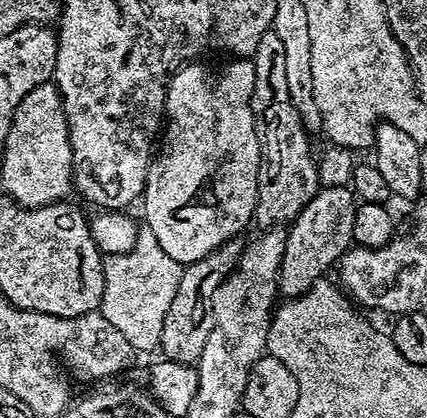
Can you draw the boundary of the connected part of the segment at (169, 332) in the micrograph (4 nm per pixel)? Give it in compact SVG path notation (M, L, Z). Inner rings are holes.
M240 238L227 240L222 246L206 254L206 258L198 258L198 262L187 265L181 271L178 290L174 290L170 310L166 310L166 318L162 322L159 351L167 359L191 365L199 361L202 349L206 347L206 338L210 338L210 330L214 322L214 294L220 283L240 260L244 245L245 241Z

